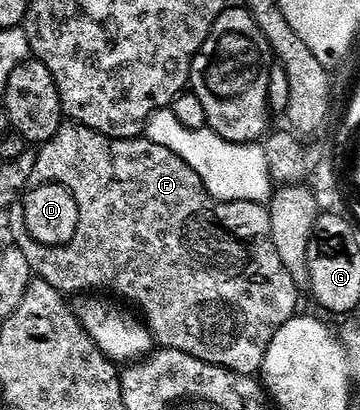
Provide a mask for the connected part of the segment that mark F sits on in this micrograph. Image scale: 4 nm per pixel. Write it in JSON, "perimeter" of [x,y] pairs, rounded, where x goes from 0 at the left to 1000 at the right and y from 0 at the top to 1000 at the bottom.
{"perimeter":[[[197,298],[192,305],[172,307],[131,349],[114,351],[108,368],[117,371],[108,373],[106,390],[89,398],[92,434],[136,432],[153,441],[181,441],[189,461],[200,461],[200,471],[211,471],[211,500],[222,500],[222,559],[206,585],[189,595],[189,610],[181,615],[181,620],[186,617],[186,651],[172,661],[172,683],[158,683],[161,707],[175,715],[319,710],[322,717],[342,720],[356,737],[375,739],[394,756],[392,776],[419,810],[486,807],[489,815],[506,817],[503,844],[517,851],[544,851],[547,863],[567,871],[572,883],[594,885],[603,895],[628,895],[636,905],[653,905],[669,915],[714,917],[725,907],[728,883],[756,822],[767,822],[775,802],[803,778],[814,778],[831,756],[833,702],[814,690],[811,668],[800,666],[800,656],[789,651],[778,617],[769,615],[767,598],[758,593],[747,512],[725,495],[694,495],[686,488],[628,493],[594,485],[569,456],[558,429],[531,400],[514,398],[478,363],[467,363],[456,354],[433,354],[403,334],[308,339],[303,329],[281,329],[267,315]]]}

